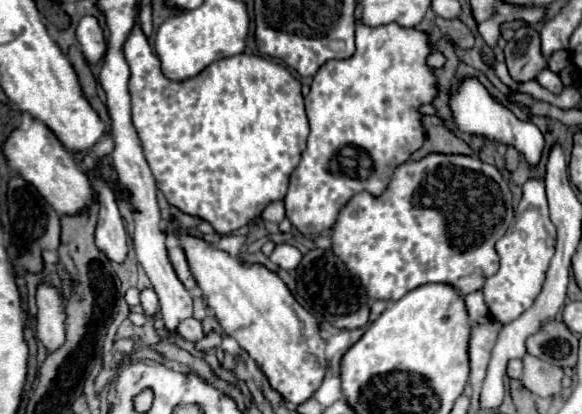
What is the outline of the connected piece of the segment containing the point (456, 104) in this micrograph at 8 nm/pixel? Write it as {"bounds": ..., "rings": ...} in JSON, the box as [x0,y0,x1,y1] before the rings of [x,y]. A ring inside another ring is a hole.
{"bounds":[447,76,545,168],"rings":[[[467,76],[461,82],[457,82],[453,86],[453,90],[449,92],[447,104],[453,114],[453,122],[461,132],[483,136],[487,140],[493,140],[493,142],[499,142],[505,146],[515,146],[517,152],[523,156],[523,160],[531,168],[535,168],[539,164],[543,148],[545,148],[545,138],[543,138],[541,130],[533,122],[519,120],[509,108],[505,108],[501,102],[497,102],[477,78]]]}

